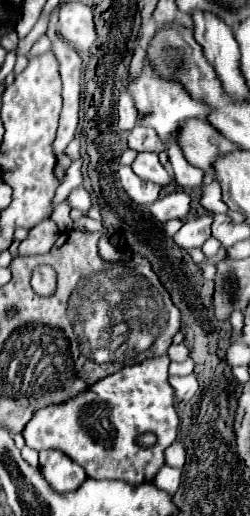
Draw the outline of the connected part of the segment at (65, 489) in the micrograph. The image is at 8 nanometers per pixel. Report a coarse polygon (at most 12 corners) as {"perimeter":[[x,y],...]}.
{"perimeter":[[58,450],[39,452],[42,476],[56,494],[86,480],[82,466]]}

